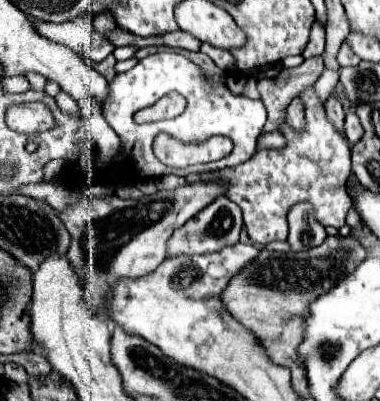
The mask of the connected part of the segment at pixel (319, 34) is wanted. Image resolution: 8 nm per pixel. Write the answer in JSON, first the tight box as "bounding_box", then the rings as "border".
{"bounding_box":[304,23,326,57],"border":[[[314,23],[312,25],[312,33],[310,33],[310,41],[304,49],[304,57],[316,57],[316,55],[322,55],[324,53],[324,45],[326,45],[326,39],[324,39],[324,27],[320,23]]]}

